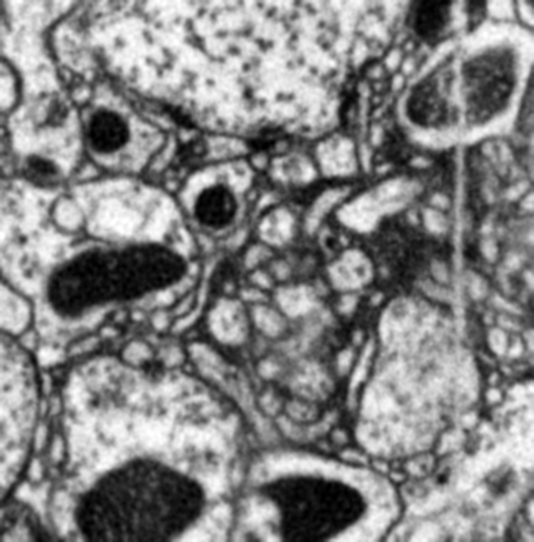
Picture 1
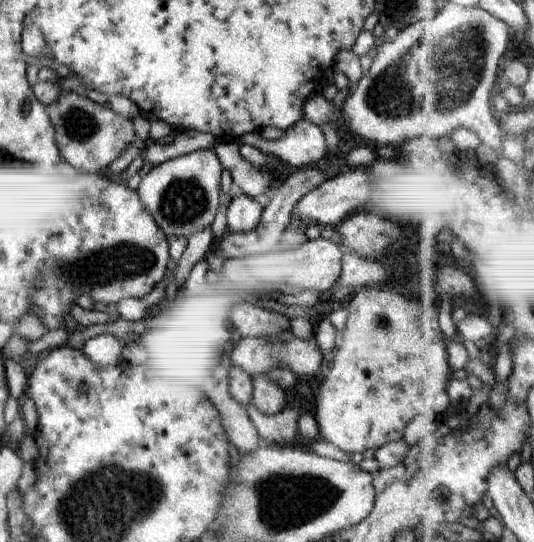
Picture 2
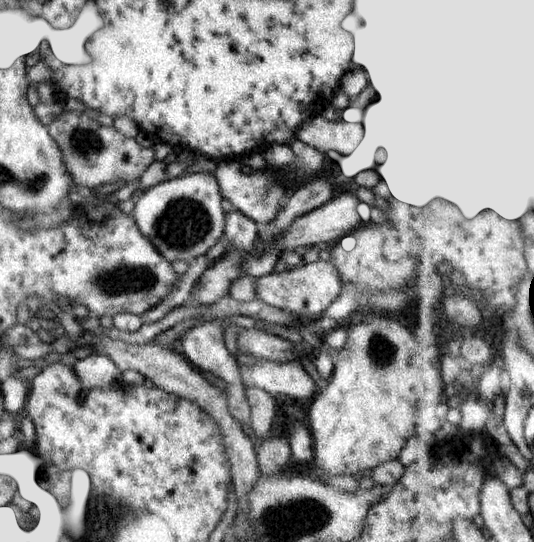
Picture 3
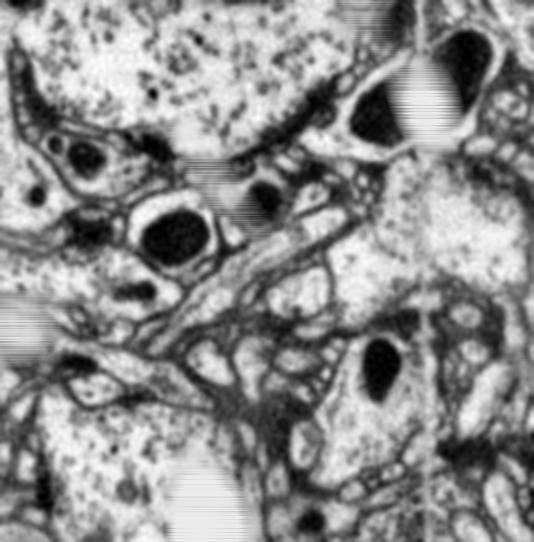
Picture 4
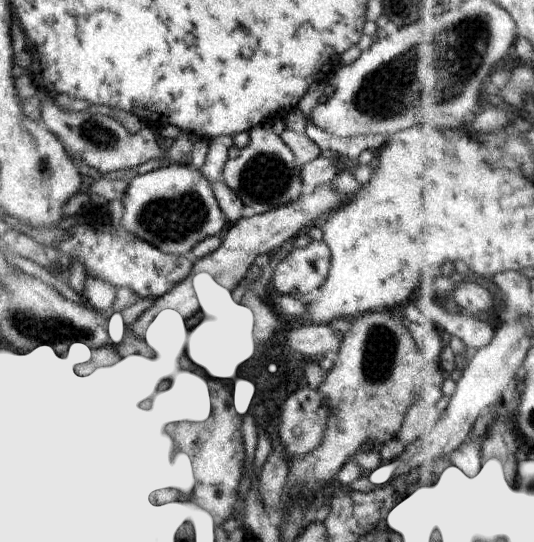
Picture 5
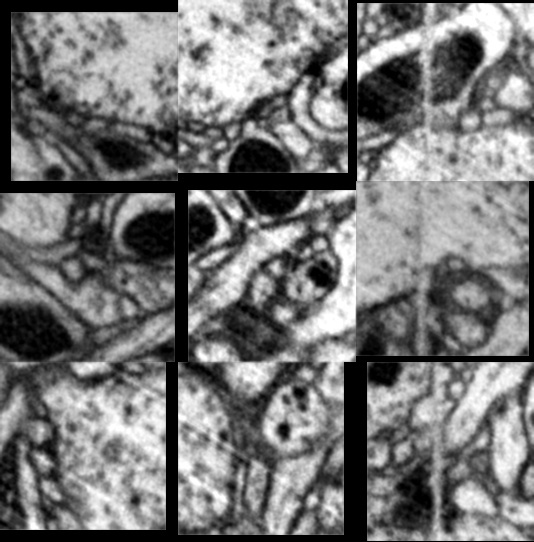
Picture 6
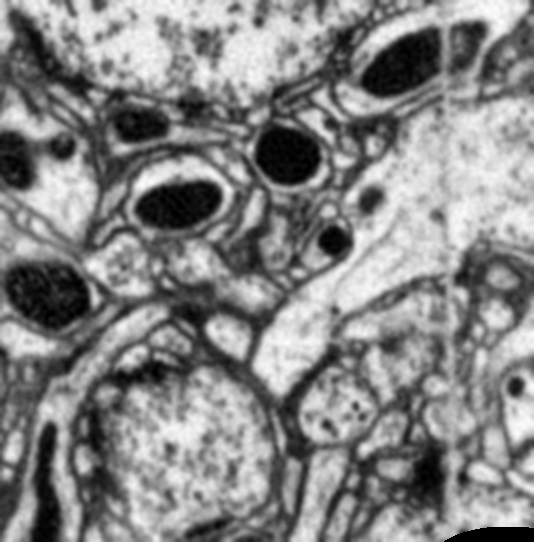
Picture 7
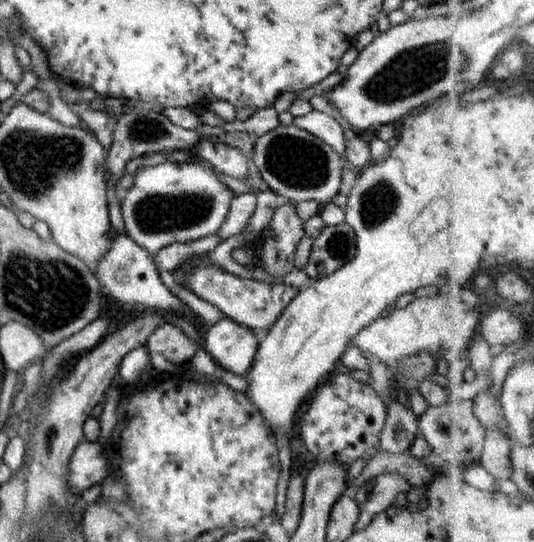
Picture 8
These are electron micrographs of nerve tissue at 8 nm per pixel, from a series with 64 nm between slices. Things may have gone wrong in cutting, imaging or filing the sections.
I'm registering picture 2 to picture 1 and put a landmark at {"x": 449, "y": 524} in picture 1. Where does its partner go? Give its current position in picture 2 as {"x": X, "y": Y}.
{"x": 420, "y": 512}

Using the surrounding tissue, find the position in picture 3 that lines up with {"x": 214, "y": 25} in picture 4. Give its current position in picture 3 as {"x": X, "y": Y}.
{"x": 226, "y": 18}

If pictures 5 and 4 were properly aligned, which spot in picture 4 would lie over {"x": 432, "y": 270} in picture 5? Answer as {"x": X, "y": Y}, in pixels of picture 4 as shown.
{"x": 429, "y": 292}

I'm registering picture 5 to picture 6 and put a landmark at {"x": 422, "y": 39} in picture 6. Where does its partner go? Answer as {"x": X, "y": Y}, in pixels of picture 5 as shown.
{"x": 421, "y": 36}

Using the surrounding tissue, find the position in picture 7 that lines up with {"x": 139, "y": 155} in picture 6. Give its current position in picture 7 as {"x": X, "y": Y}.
{"x": 149, "y": 123}

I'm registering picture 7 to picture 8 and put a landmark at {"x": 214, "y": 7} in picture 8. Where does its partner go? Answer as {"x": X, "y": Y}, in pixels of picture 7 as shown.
{"x": 205, "y": 2}

